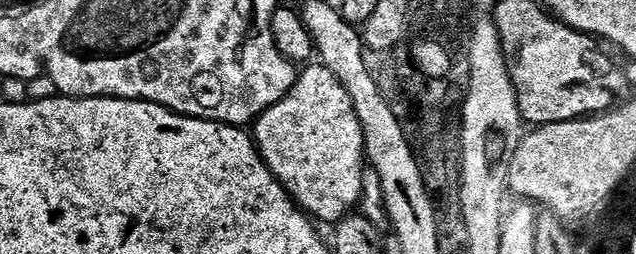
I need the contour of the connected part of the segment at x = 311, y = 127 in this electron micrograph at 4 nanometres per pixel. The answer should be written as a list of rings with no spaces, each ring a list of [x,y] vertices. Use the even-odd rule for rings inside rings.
[[[323,64],[312,65],[305,65],[297,73],[296,82],[288,94],[260,113],[254,123],[254,141],[261,160],[292,195],[296,205],[321,223],[335,224],[360,205],[362,176],[366,167],[362,124],[338,76],[334,76],[334,72]]]

